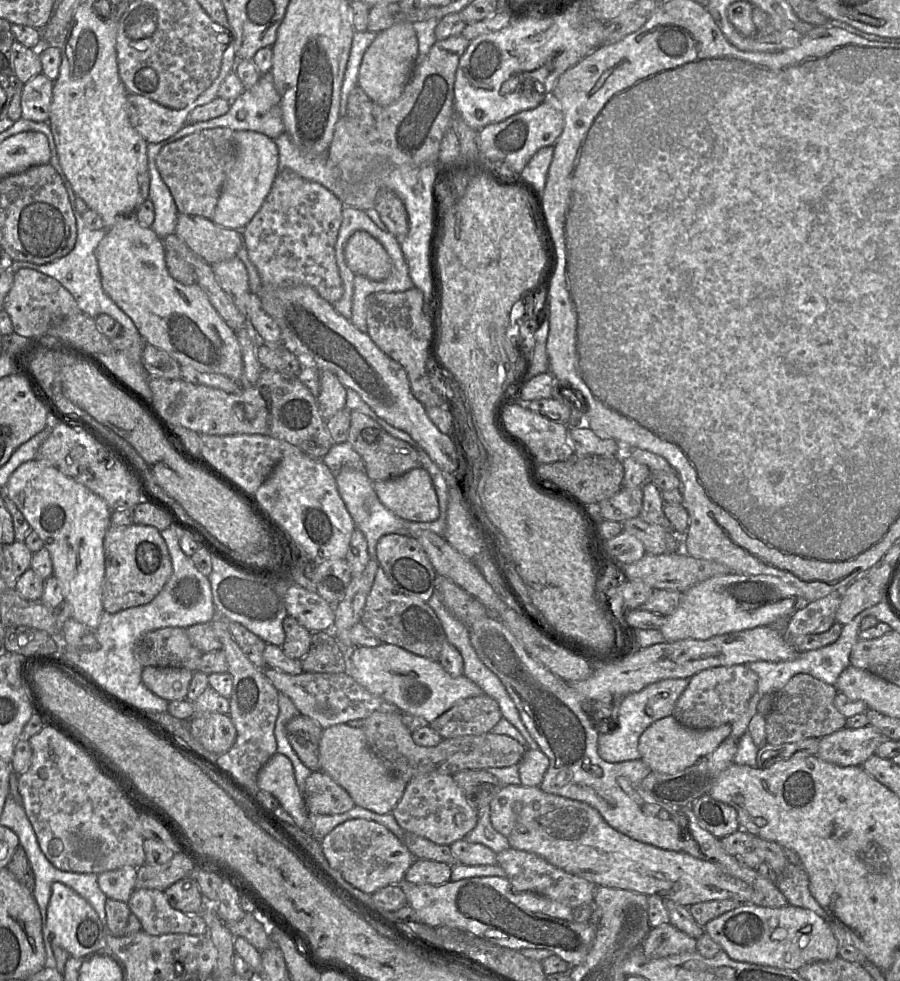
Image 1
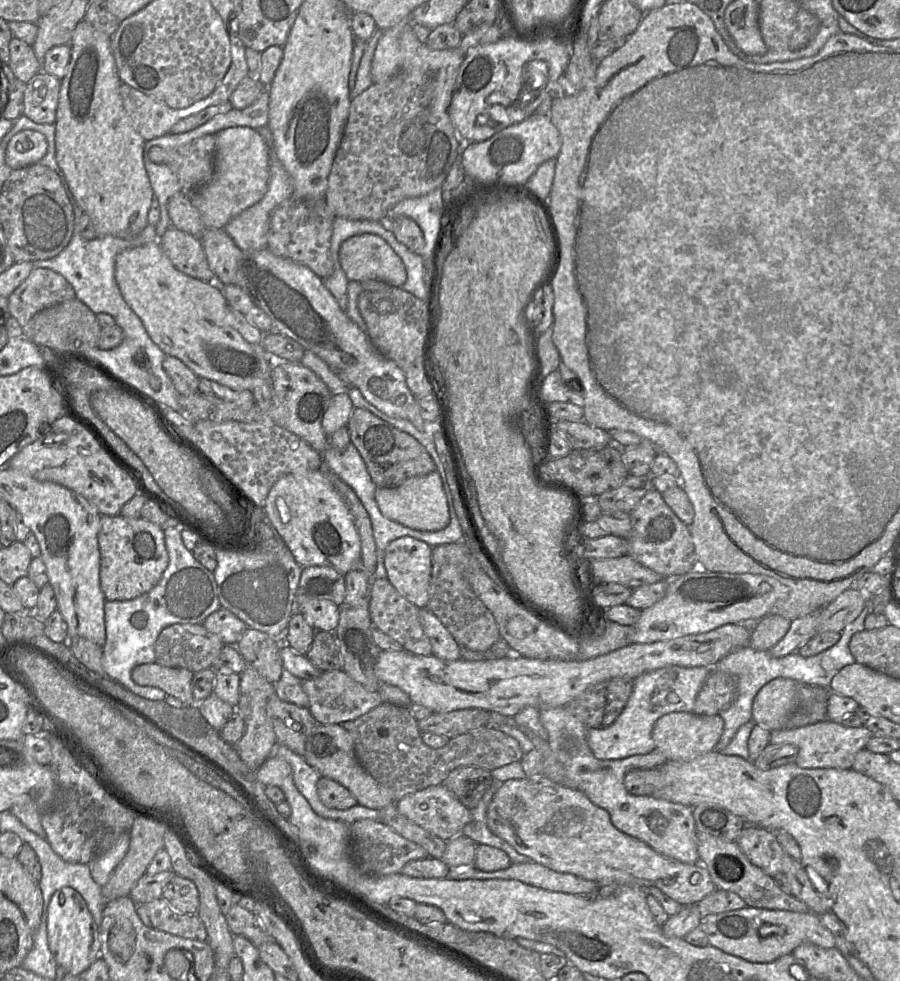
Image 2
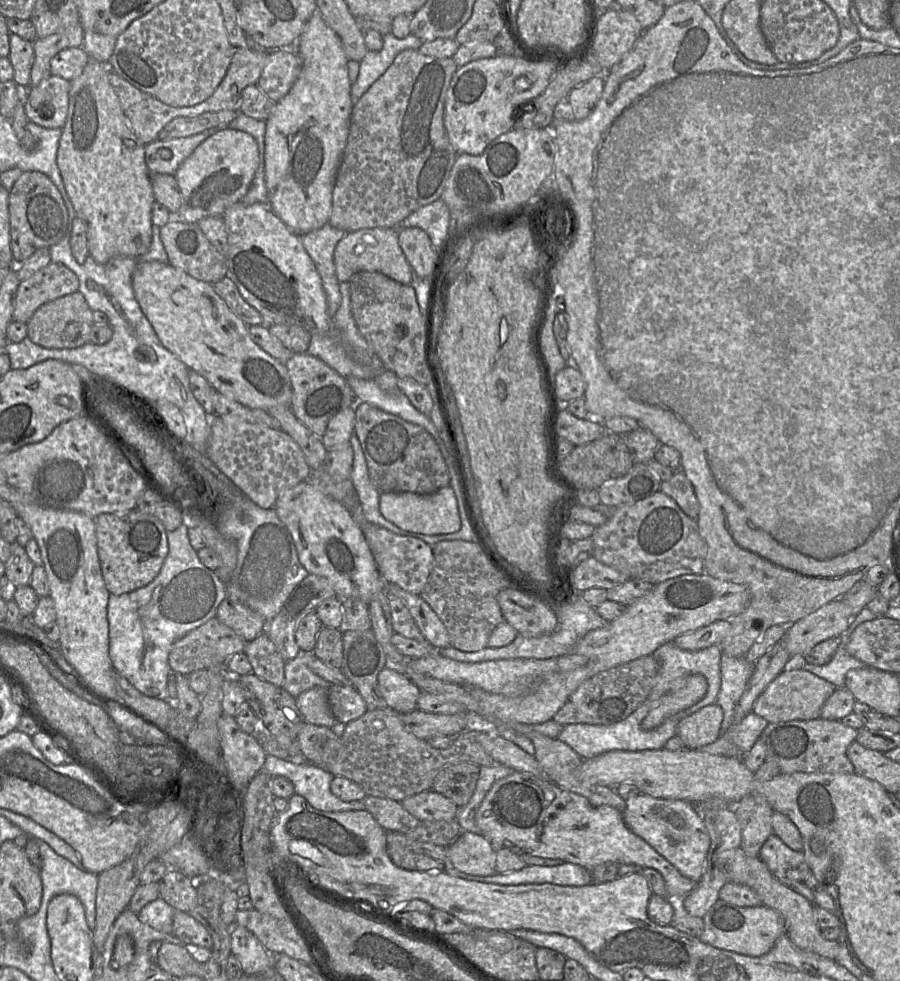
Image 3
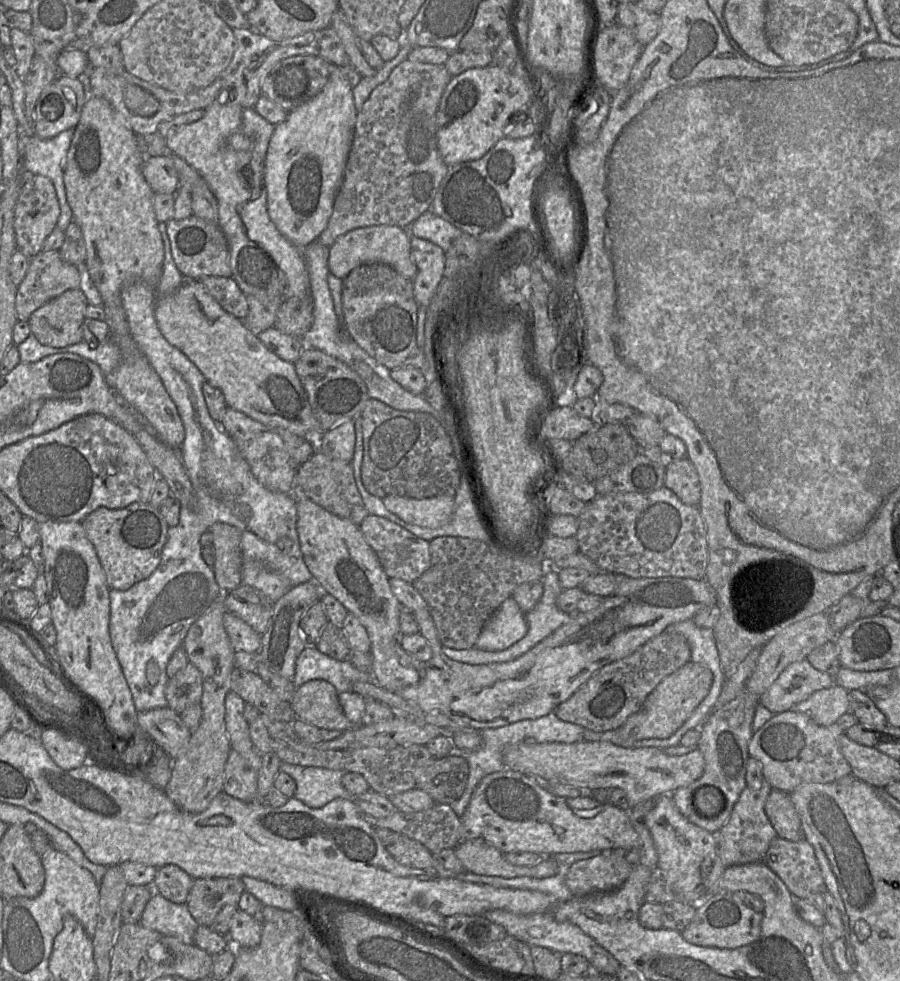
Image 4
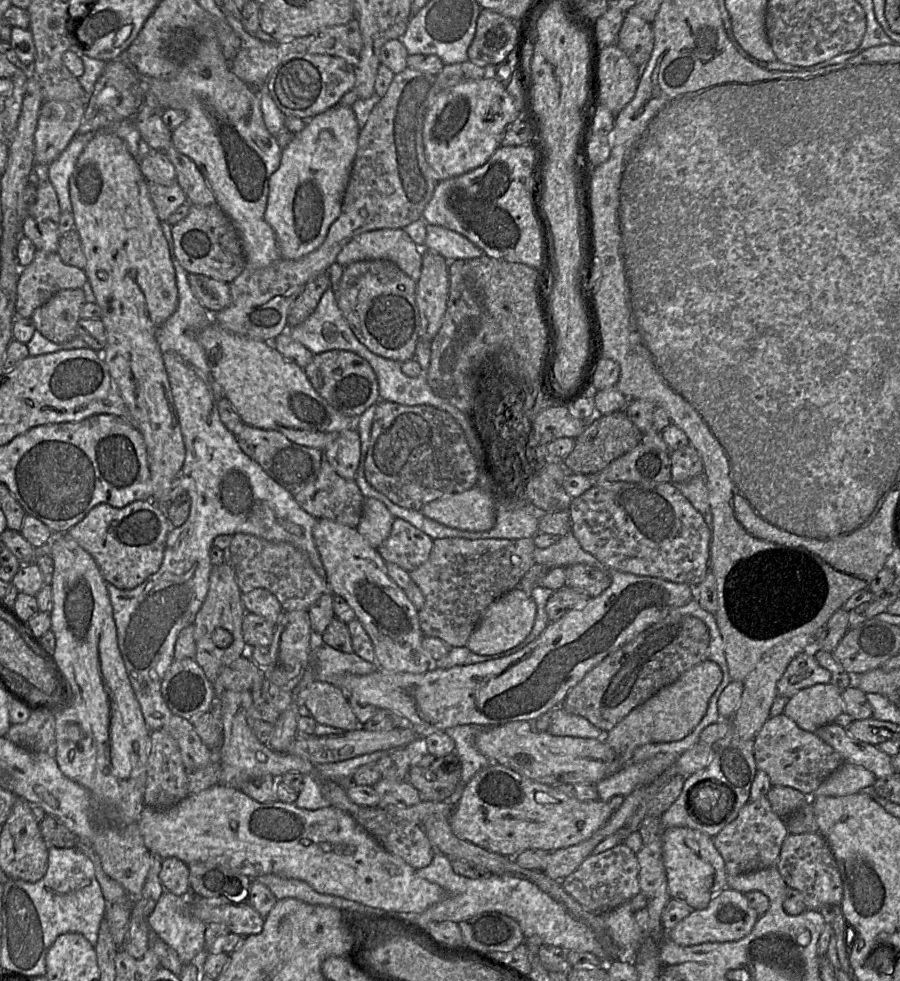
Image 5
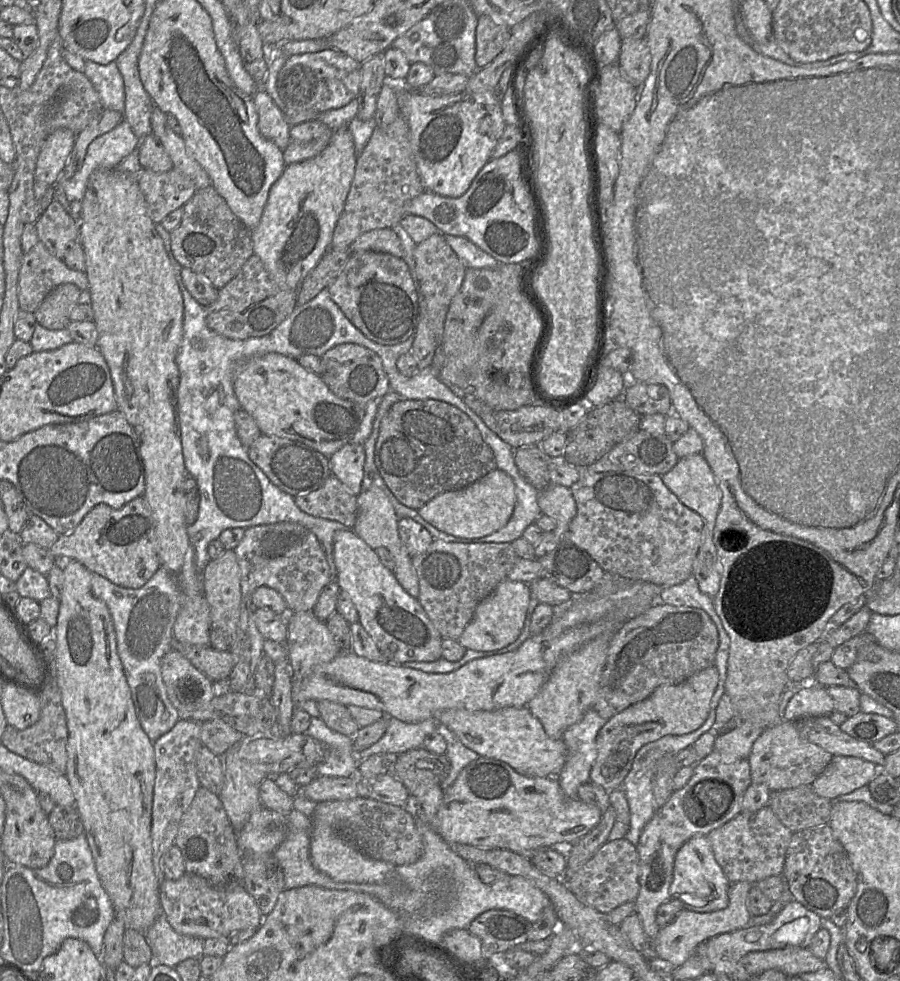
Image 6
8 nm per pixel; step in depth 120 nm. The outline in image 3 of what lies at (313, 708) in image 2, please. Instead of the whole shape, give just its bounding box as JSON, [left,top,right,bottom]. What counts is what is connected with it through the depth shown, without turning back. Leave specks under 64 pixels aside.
[328,684,367,723]

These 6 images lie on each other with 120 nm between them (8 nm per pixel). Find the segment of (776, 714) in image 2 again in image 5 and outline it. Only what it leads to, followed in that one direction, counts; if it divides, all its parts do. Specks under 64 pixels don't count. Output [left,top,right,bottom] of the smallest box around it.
[777,649,831,699]

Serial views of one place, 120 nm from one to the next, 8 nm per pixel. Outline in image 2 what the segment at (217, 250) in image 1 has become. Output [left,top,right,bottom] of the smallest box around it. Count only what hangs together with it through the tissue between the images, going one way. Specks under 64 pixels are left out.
[168,190,206,238]

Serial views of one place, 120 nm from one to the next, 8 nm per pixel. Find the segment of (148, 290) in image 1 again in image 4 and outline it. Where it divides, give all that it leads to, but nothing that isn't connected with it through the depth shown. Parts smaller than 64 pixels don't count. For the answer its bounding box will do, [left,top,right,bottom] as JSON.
[154,279,324,437]

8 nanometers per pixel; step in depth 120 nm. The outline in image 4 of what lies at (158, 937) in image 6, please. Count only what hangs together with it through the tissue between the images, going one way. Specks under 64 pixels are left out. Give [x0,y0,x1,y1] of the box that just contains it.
[139,892,199,944]

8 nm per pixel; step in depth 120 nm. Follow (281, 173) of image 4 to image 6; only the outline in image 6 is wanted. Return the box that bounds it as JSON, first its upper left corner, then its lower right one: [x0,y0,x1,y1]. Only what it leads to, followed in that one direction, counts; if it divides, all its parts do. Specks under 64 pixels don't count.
[251,127,357,289]

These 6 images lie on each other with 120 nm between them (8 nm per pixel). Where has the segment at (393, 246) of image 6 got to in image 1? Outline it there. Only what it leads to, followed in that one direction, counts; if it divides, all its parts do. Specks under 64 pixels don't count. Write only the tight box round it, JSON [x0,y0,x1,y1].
[345,230,392,281]

